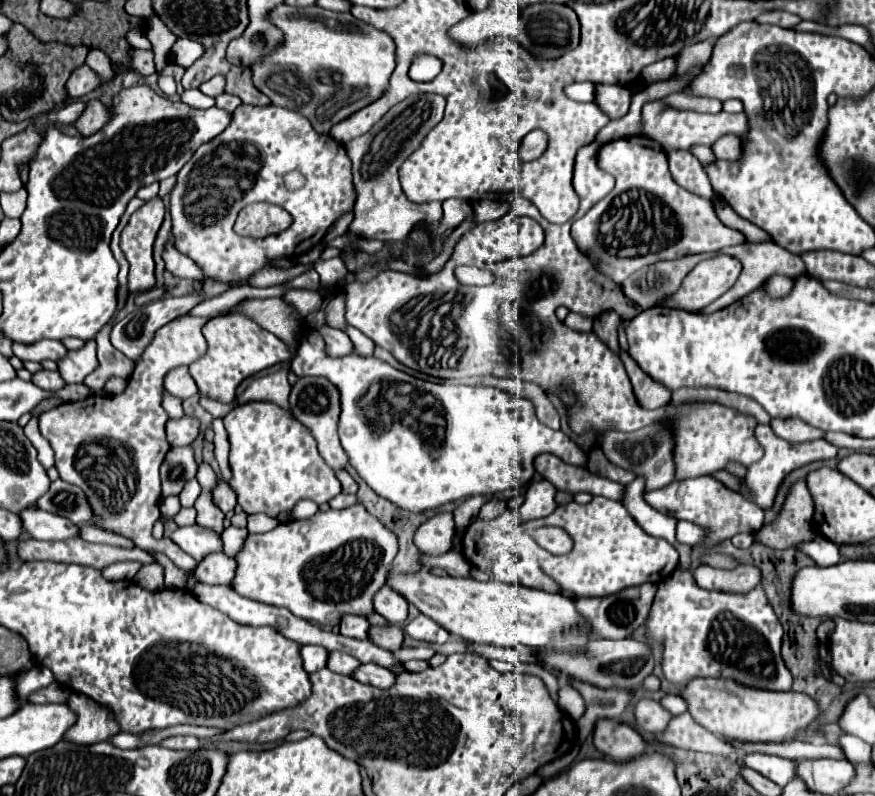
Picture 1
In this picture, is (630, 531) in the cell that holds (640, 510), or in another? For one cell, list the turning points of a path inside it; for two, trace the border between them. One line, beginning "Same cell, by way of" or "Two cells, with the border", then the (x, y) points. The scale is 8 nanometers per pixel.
Two cells, with the border (621, 501), (632, 515), (632, 518), (636, 519), (637, 523), (650, 536), (663, 538), (676, 548), (679, 554), (679, 566), (677, 569)

